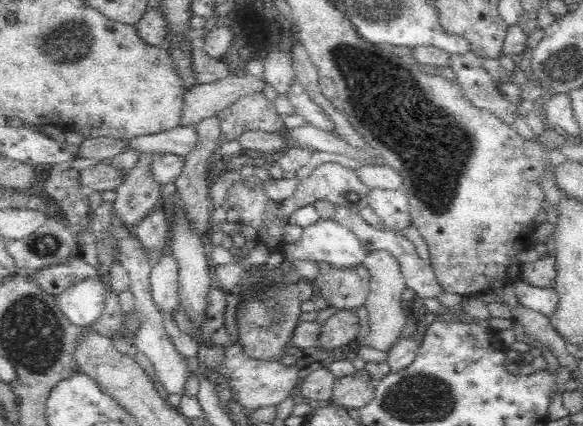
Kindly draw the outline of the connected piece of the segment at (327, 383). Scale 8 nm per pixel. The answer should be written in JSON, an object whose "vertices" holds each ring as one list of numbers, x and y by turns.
{"vertices":[[326,367,313,370,301,383,299,392,301,400,310,402,313,405,331,402,335,381,335,375,331,374]]}

